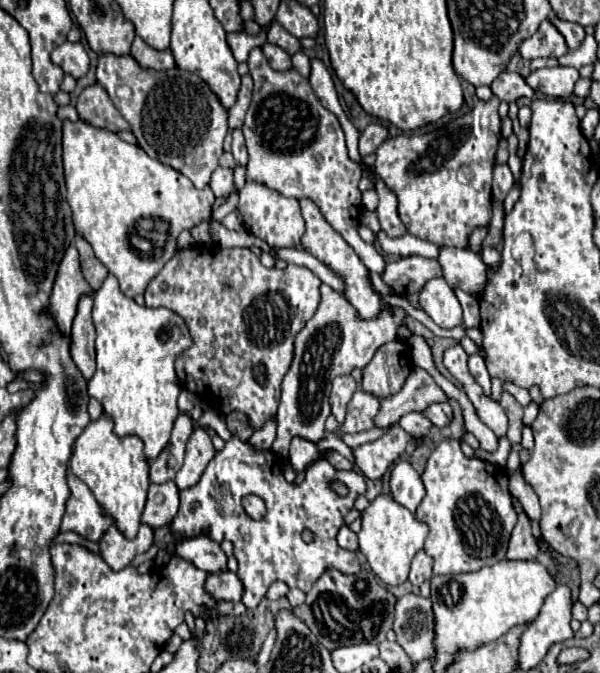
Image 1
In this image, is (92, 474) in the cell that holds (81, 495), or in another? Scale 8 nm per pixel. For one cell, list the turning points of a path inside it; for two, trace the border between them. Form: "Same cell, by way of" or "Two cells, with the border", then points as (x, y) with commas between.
Two cells, with the border (69, 472), (72, 472), (80, 481), (88, 485), (96, 498), (97, 504), (100, 505), (101, 512), (111, 517), (113, 524)

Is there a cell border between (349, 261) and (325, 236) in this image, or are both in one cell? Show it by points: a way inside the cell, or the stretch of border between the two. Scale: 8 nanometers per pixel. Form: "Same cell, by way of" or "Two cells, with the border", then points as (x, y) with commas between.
Same cell, by way of (336, 258)

